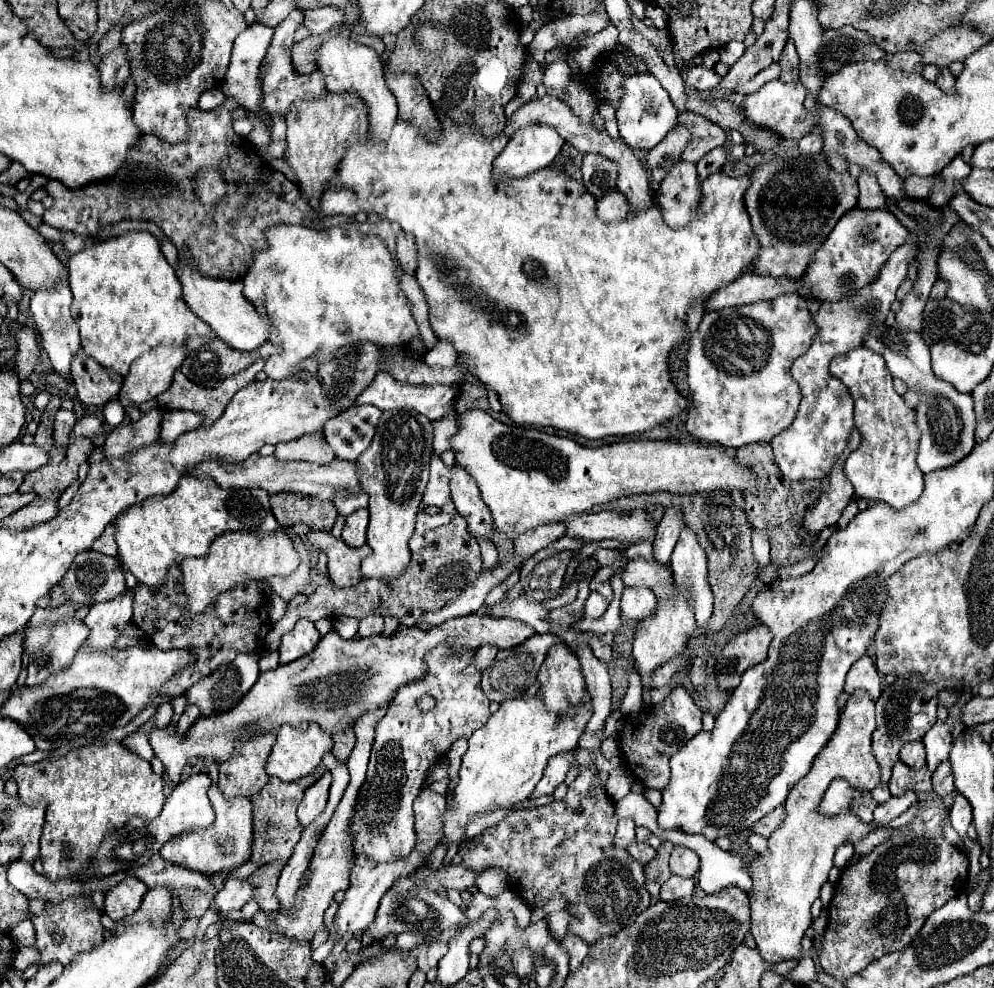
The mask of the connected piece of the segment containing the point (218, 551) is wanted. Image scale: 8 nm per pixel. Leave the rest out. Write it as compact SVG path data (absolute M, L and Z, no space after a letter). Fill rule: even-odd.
M283 530L273 534L255 536L251 532L225 532L217 536L209 548L207 556L201 558L185 558L181 562L183 572L183 588L189 598L189 614L199 614L207 608L209 602L215 600L217 594L233 588L247 578L269 578L269 576L287 576L299 566L299 554L293 548L293 540Z

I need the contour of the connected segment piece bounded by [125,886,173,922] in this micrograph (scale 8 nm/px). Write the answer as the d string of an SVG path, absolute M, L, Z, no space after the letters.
M163 886L149 888L147 894L143 896L139 912L135 912L131 916L131 920L127 918L125 922L143 922L143 918L155 918L155 922L163 922L163 918L167 914L171 914L171 910L173 910L171 892L167 888L163 888Z

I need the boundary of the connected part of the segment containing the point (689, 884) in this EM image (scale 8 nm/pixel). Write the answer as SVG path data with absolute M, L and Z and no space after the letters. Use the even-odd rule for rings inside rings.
M671 876L665 886L661 888L661 900L669 902L669 900L677 900L677 898L685 898L691 896L695 888L693 878L683 878L683 876Z

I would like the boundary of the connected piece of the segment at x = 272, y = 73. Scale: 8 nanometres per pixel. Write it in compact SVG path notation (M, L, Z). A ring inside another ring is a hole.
M291 10L289 16L275 28L271 46L263 58L261 64L261 82L263 82L263 110L267 110L267 114L281 114L285 116L287 110L291 108L291 102L295 100L303 100L303 98L317 98L325 94L325 86L323 86L323 76L319 76L317 72L313 74L295 74L293 66L291 66L291 46L293 46L293 32L301 26L303 22L303 12L301 10Z

